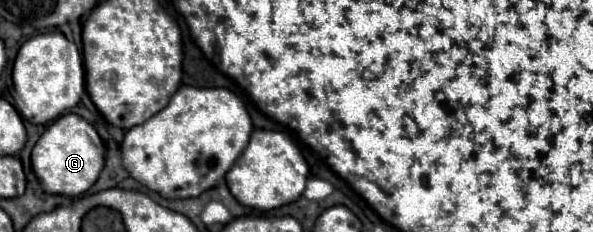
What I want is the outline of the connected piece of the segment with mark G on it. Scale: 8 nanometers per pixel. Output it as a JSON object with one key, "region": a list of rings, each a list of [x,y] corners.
{"region":[[[68,113],[58,117],[38,139],[32,149],[32,169],[42,183],[42,189],[52,195],[76,197],[88,191],[105,165],[105,144],[86,119]]]}

